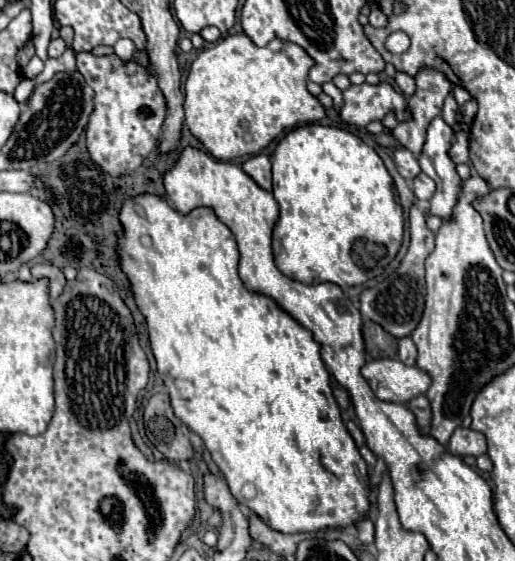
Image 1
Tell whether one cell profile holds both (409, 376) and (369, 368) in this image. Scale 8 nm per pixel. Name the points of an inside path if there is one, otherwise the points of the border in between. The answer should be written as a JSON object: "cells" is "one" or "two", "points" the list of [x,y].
{"cells":"one","points":[[388,376]]}

